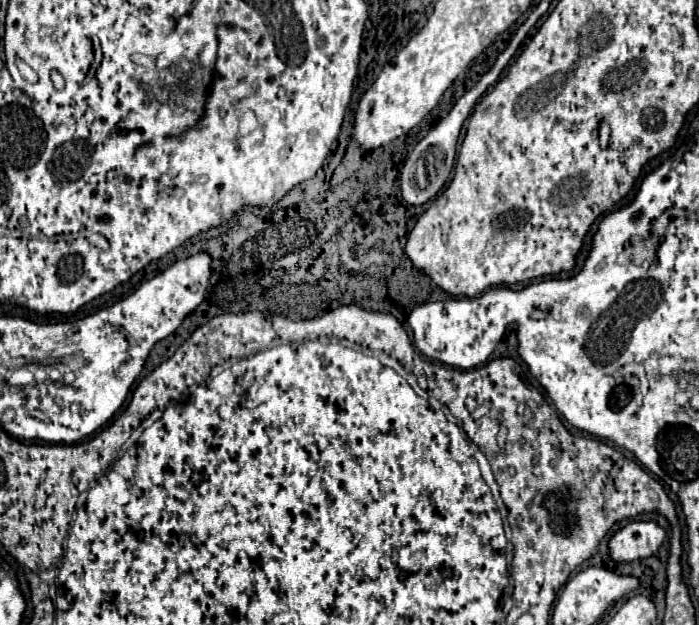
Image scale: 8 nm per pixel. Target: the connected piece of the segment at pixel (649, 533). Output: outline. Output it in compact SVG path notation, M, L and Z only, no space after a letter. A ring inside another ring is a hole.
M631 520L627 526L619 528L609 540L609 560L613 562L631 562L643 558L643 554L655 554L651 544L657 542L661 548L661 526L653 520ZM643 552L643 554L641 554Z

